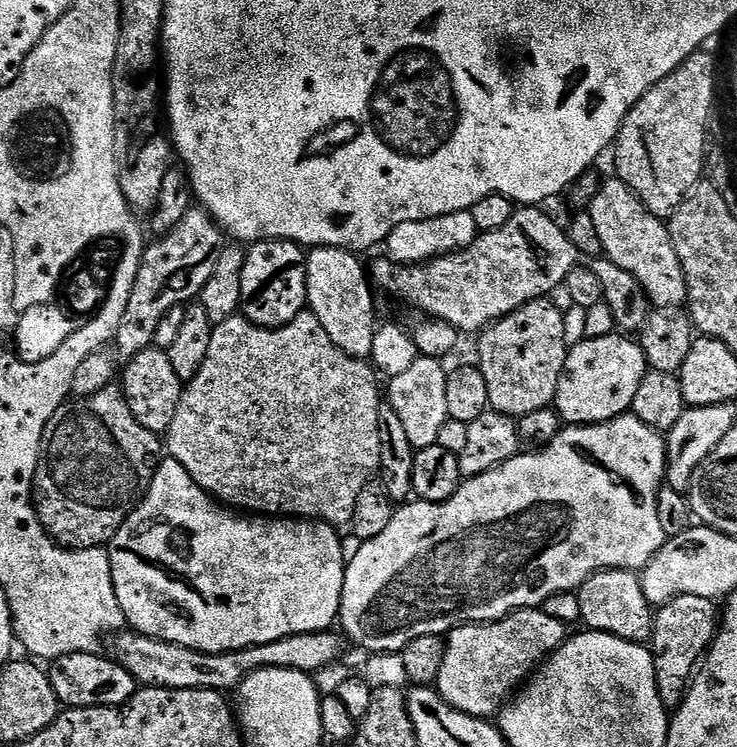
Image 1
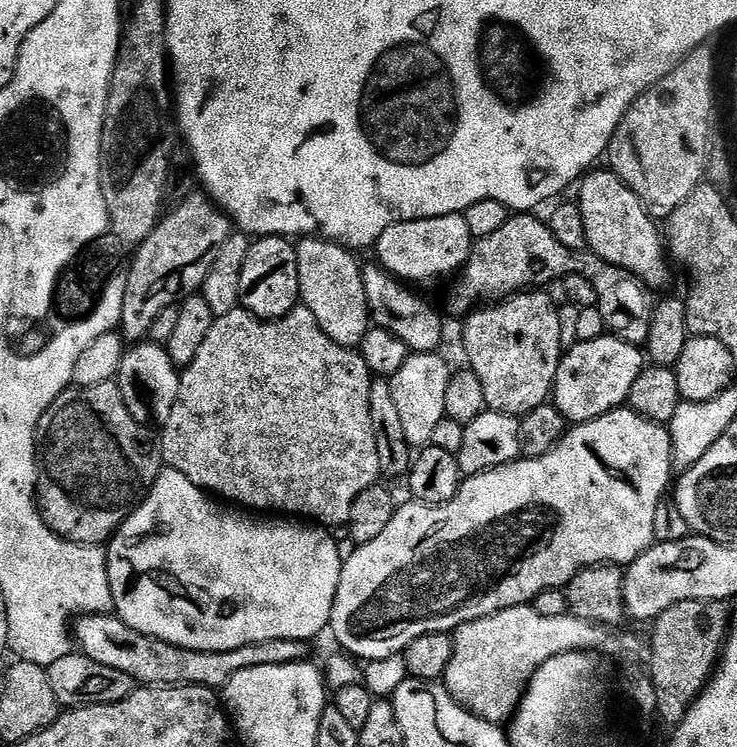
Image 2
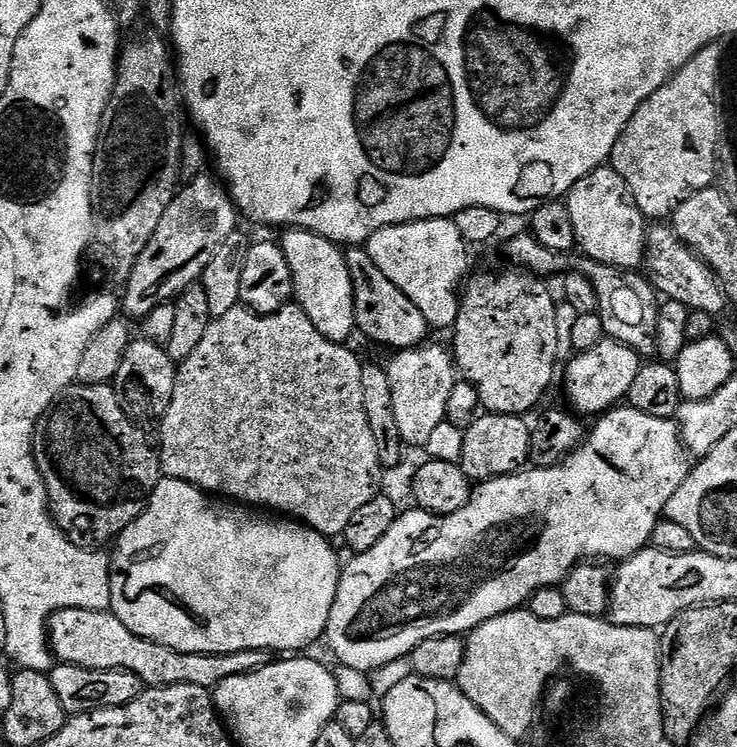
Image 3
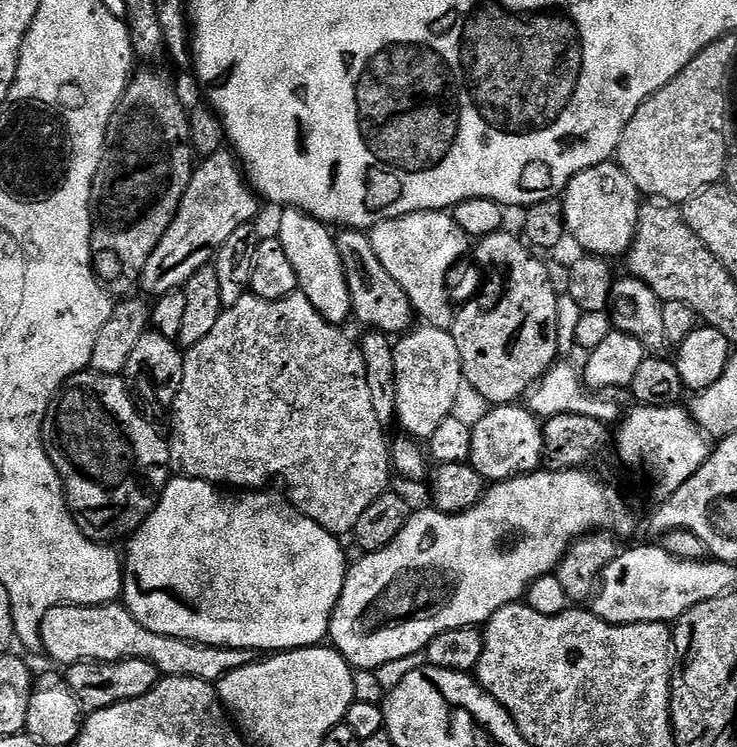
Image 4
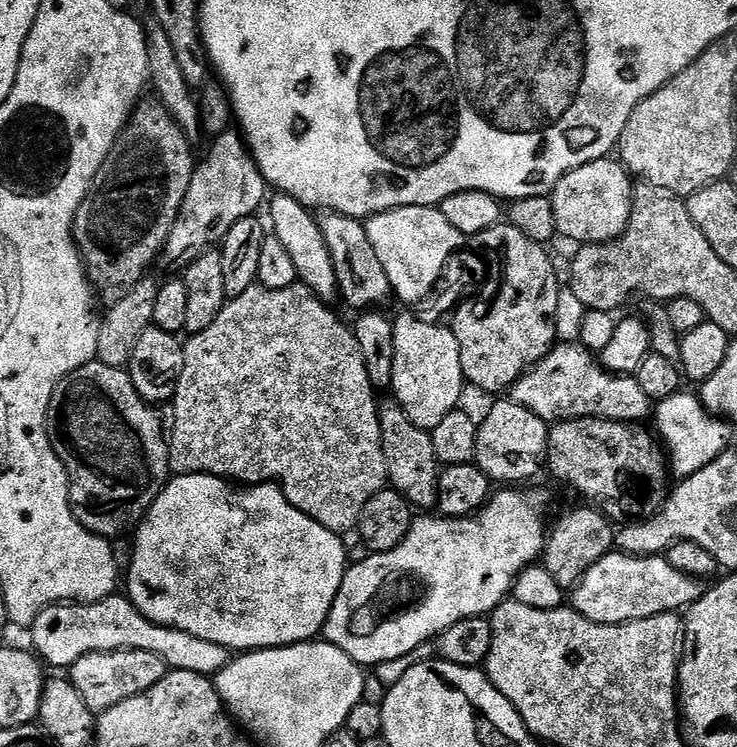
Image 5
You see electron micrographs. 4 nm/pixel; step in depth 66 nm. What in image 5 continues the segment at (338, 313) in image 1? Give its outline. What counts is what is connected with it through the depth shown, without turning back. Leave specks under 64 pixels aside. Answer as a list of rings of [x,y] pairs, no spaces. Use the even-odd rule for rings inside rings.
[[[284,193],[273,195],[267,210],[274,226],[272,234],[289,251],[290,258],[294,261],[297,279],[305,287],[311,289],[317,299],[325,302],[332,301],[331,299],[338,294],[336,267],[330,258],[329,248],[322,238],[319,221],[315,221],[312,218],[313,213],[304,207],[303,204],[300,204],[293,196],[288,196]]]

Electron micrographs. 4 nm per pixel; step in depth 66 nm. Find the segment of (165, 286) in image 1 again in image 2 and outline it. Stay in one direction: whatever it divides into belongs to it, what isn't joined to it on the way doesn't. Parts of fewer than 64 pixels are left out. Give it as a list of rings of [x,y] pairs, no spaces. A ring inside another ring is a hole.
[[[194,193],[171,210],[154,231],[137,245],[131,266],[127,267],[126,295],[123,298],[120,332],[127,343],[145,341],[154,320],[162,311],[195,295],[216,264],[221,249],[232,235],[232,220],[207,193]]]

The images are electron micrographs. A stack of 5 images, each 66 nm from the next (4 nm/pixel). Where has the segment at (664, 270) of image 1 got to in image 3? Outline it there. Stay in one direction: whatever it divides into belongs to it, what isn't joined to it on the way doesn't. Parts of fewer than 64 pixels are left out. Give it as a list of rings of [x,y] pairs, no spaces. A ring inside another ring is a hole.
[[[612,166],[595,168],[568,191],[566,203],[575,239],[584,247],[587,259],[623,270],[636,270],[645,263],[650,228],[644,225],[645,209],[640,207],[623,172]]]

